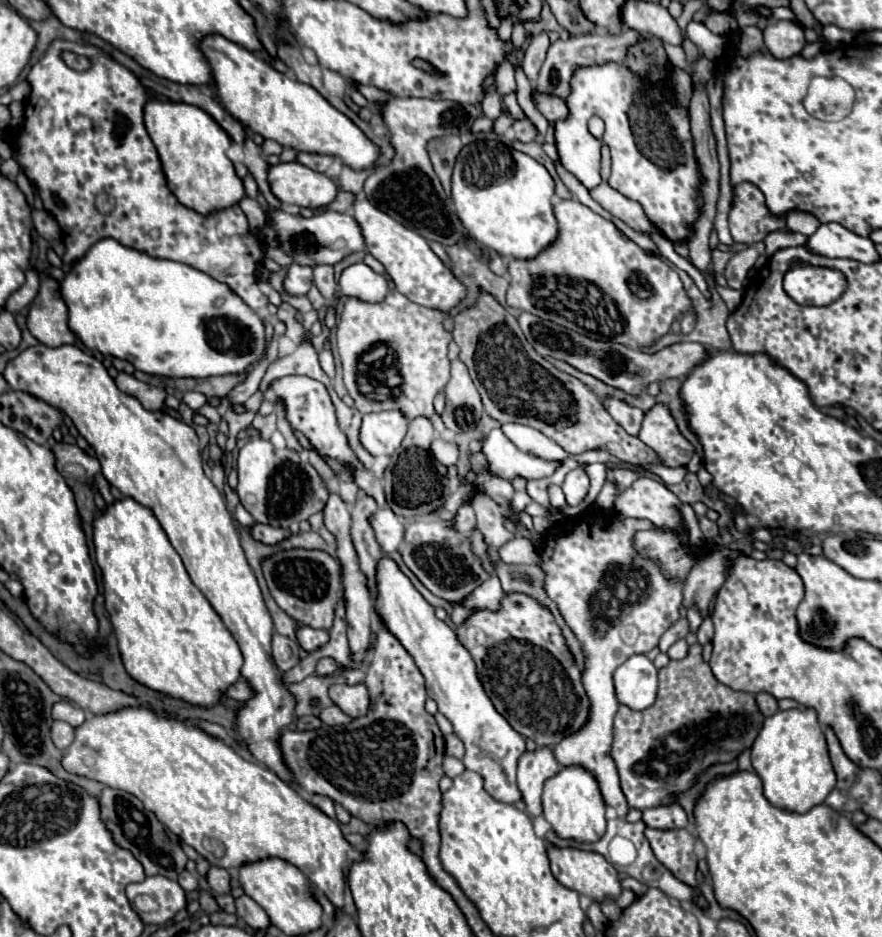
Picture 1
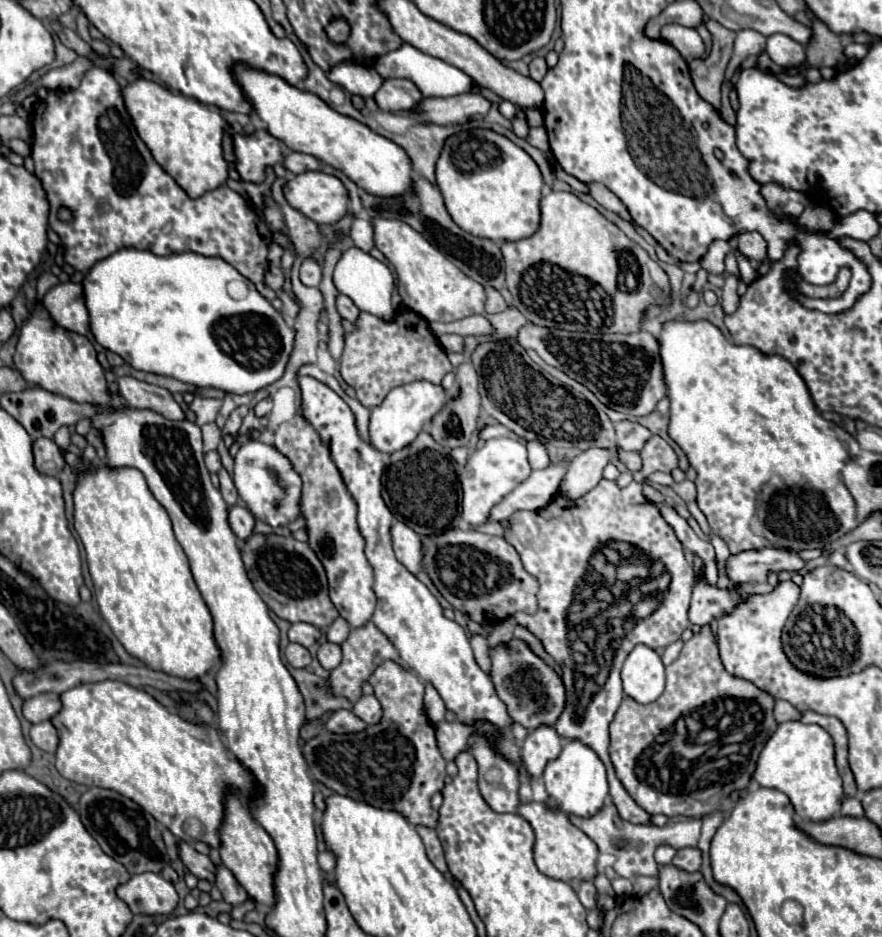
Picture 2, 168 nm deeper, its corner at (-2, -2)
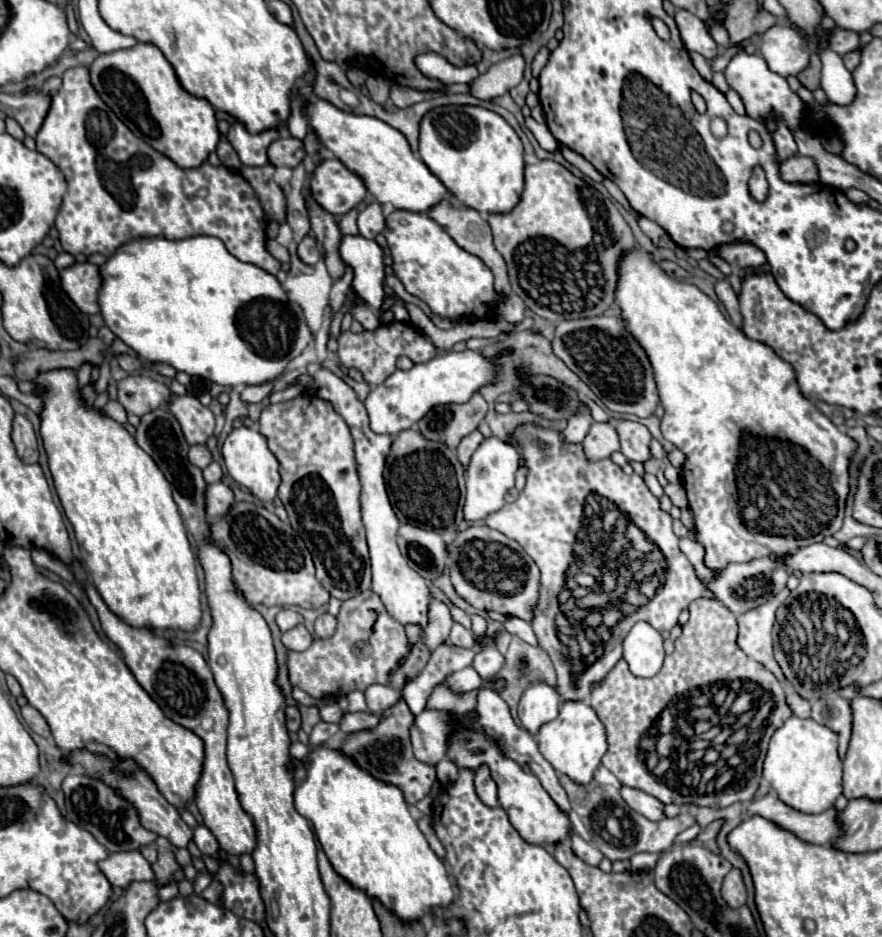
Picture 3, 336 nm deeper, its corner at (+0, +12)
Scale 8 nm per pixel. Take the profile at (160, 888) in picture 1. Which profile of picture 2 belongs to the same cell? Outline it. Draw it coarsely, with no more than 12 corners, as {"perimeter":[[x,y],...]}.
{"perimeter":[[157,873],[133,875],[117,895],[133,913],[171,913],[179,901]]}

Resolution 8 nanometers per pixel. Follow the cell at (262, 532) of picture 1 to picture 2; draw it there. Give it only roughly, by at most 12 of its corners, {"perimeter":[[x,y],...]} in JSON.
{"perimeter":[[231,505],[229,527],[239,539],[253,533],[253,515]]}

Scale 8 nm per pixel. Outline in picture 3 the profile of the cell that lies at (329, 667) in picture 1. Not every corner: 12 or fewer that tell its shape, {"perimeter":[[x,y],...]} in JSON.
{"perimeter":[[329,613],[315,621],[315,637],[333,637],[337,619]]}

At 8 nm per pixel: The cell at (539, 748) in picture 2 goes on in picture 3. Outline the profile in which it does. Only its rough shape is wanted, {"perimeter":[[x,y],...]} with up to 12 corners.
{"perimeter":[[543,681],[523,691],[521,729],[537,735],[557,719],[561,699]]}

